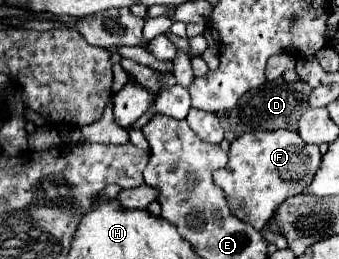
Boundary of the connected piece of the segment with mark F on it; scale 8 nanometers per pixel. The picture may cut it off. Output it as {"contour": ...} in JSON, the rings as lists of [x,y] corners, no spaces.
{"contour":[[[251,131],[243,133],[231,143],[229,161],[223,169],[215,171],[213,179],[223,189],[231,213],[243,223],[249,223],[261,231],[267,219],[287,197],[307,191],[319,163],[319,147],[303,143],[295,131]]]}

